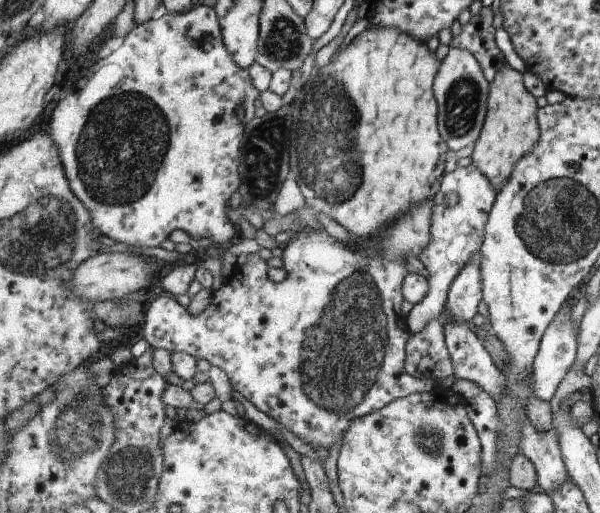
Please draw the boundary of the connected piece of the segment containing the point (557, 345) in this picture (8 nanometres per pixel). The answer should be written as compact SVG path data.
M575 295L568 303L560 309L556 318L549 325L548 330L544 333L544 338L540 343L540 350L534 361L534 376L536 377L536 385L533 393L542 400L551 401L553 395L557 393L561 381L565 379L567 371L571 367L575 367L575 359L578 356L578 335L575 333L575 325L571 319L571 308L575 304L577 295Z

